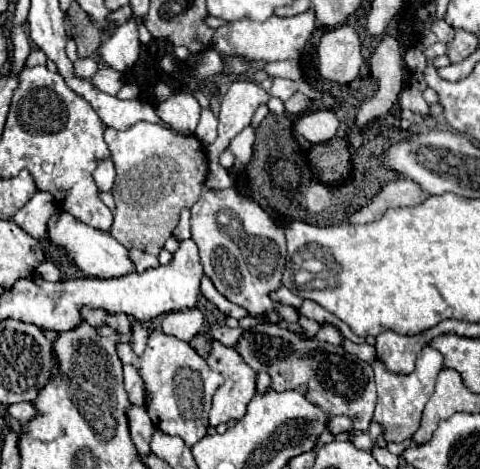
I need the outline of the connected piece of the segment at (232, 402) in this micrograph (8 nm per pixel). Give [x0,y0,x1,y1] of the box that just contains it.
[207,340,257,426]

